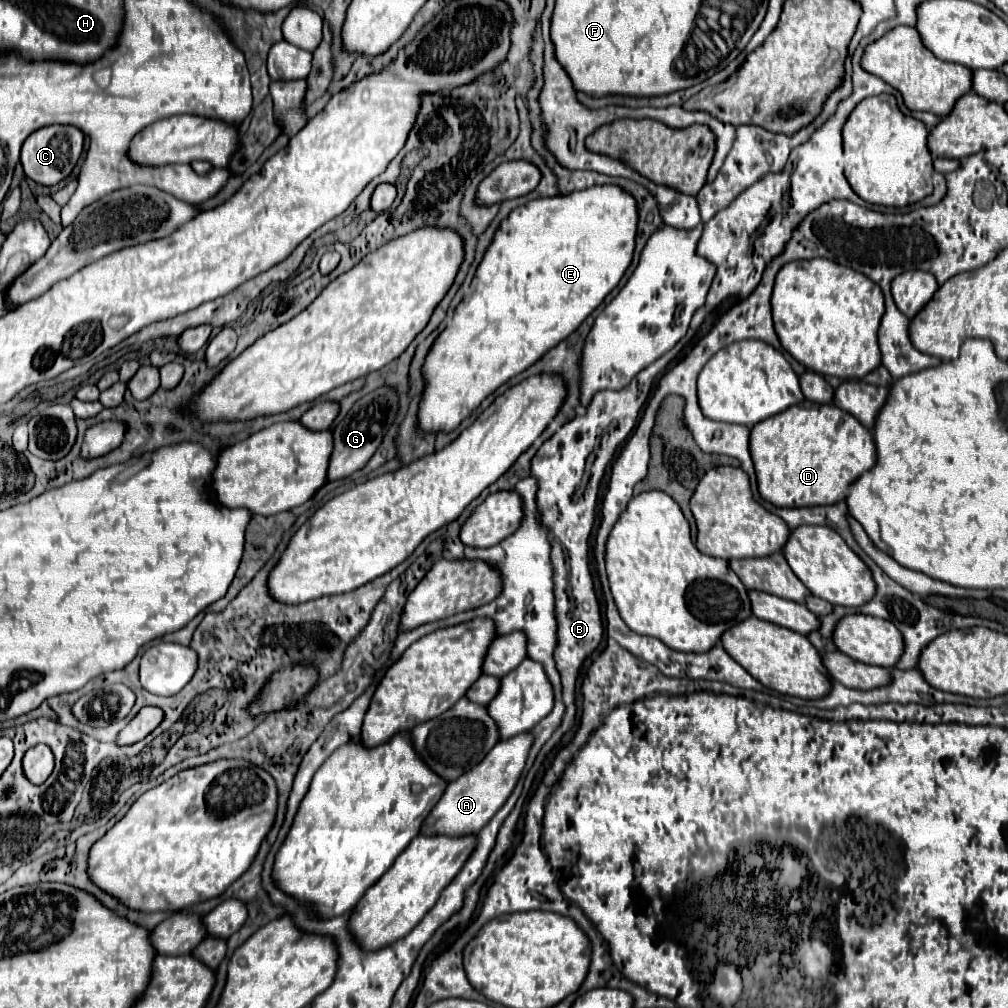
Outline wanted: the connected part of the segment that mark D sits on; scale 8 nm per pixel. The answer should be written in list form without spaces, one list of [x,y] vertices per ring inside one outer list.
[[[803,400],[751,428],[749,450],[763,500],[781,506],[825,506],[845,498],[845,490],[875,464],[875,444],[867,428],[835,404]]]

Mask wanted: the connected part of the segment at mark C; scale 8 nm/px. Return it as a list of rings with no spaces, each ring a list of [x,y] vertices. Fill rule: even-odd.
[[[47,126],[35,130],[21,148],[21,164],[25,174],[39,184],[57,184],[67,178],[83,150],[83,132],[75,126]]]

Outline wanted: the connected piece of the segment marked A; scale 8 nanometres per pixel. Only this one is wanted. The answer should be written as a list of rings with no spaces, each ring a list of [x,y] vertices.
[[[519,734],[517,738],[509,738],[505,742],[497,742],[495,748],[479,762],[479,766],[471,768],[467,774],[459,776],[455,782],[449,782],[443,796],[435,804],[429,818],[425,818],[421,832],[423,836],[471,836],[477,834],[503,806],[503,802],[513,792],[519,774],[525,768],[525,760],[531,748],[533,736]]]

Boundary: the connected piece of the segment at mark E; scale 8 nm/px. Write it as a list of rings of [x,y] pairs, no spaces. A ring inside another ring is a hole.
[[[593,186],[567,196],[537,198],[503,218],[475,270],[469,292],[425,356],[421,368],[425,388],[419,402],[417,428],[427,434],[453,432],[501,384],[527,370],[547,350],[573,334],[623,278],[633,258],[635,234],[637,202],[619,186]]]

